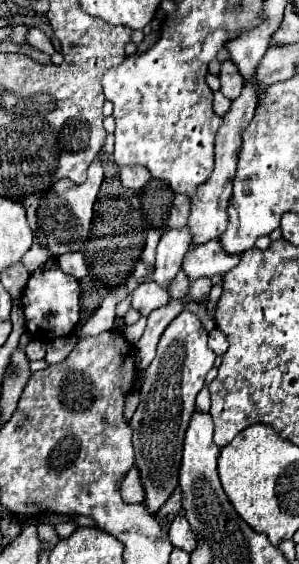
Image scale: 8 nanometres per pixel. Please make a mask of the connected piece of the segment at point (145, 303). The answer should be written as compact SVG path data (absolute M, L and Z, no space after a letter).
M146 281L132 291L132 309L136 309L144 317L148 317L154 309L164 307L168 301L170 301L168 291L164 291L154 281Z

